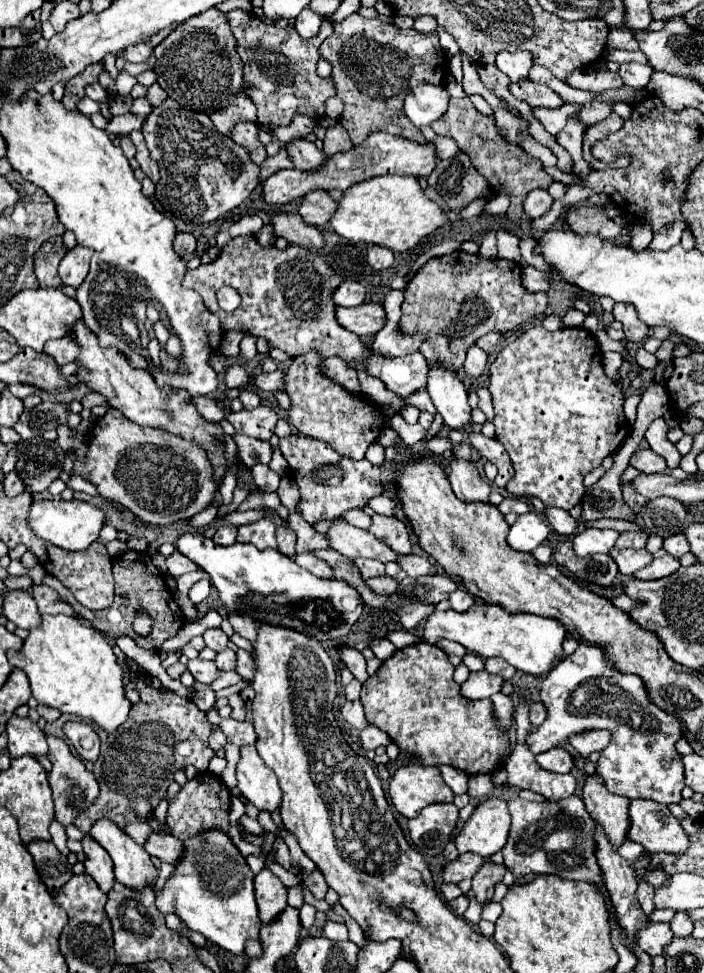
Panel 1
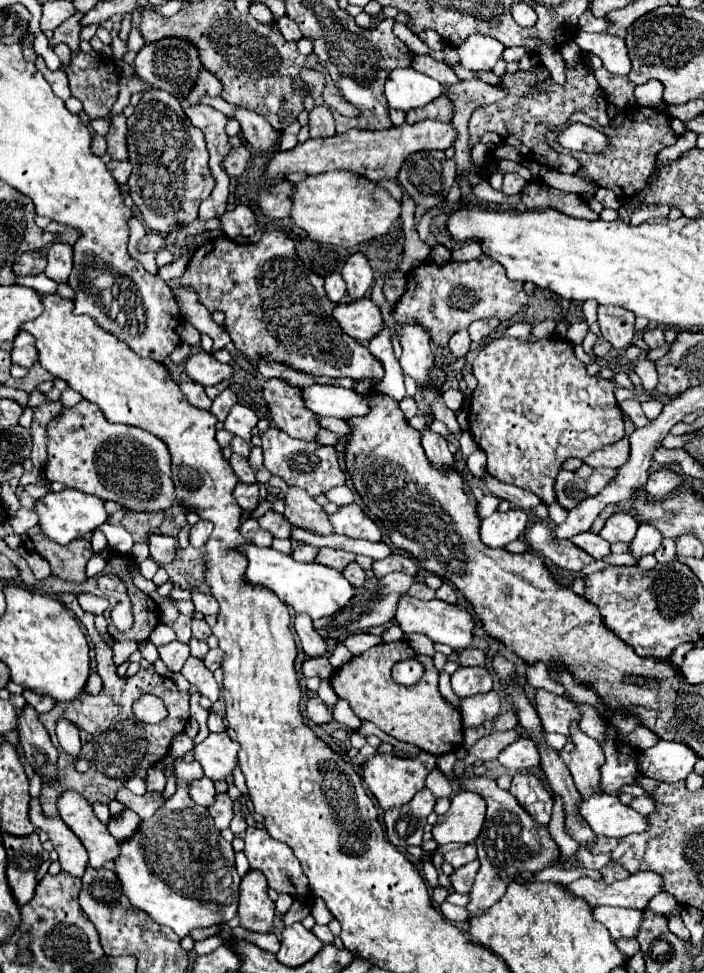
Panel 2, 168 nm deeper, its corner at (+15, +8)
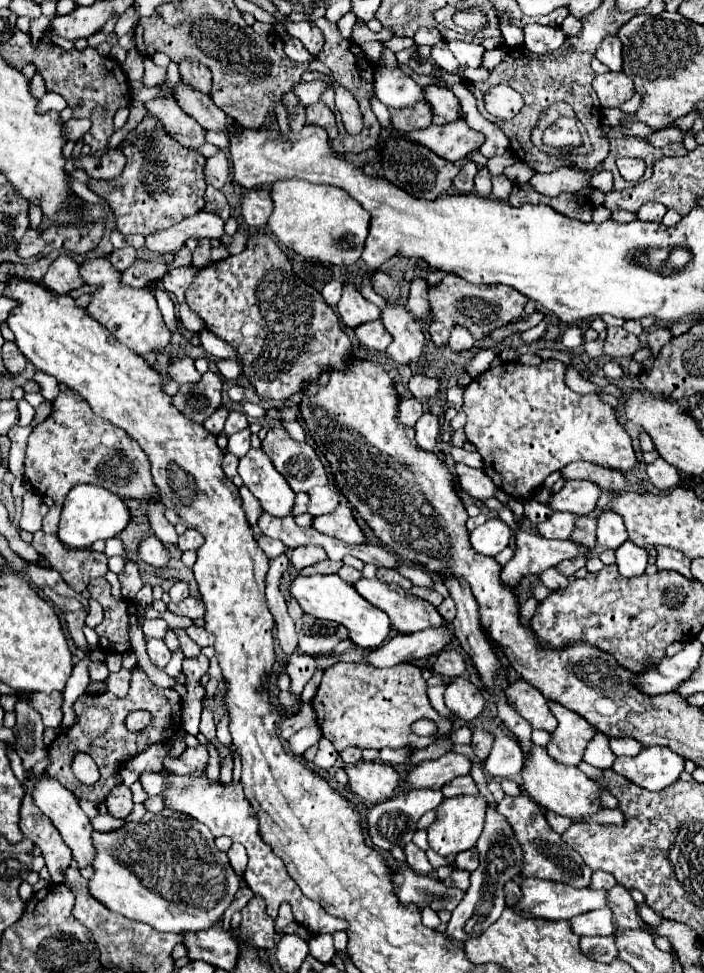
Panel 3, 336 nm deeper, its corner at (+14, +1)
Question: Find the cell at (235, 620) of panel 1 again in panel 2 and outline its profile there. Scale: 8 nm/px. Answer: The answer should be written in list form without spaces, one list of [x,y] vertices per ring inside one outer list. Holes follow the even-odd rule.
[[[201,592],[193,594],[193,604],[195,604],[195,610],[201,612],[203,616],[207,616],[207,614],[217,616],[217,612],[219,612],[217,600],[211,594],[201,594]]]

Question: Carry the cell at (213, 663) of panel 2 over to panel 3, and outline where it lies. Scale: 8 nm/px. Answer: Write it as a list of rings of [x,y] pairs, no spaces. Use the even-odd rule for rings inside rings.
[[[198,655],[198,657],[186,657],[184,663],[182,663],[182,673],[186,675],[186,687],[190,689],[198,689],[200,687],[200,677],[208,671],[210,663],[204,655]]]

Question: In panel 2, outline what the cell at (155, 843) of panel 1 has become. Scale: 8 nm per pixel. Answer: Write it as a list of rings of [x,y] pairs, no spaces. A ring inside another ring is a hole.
[[[125,810],[119,816],[113,816],[107,828],[119,842],[125,842],[125,838],[131,838],[137,832],[139,824],[141,824],[141,818],[137,818],[133,810]]]

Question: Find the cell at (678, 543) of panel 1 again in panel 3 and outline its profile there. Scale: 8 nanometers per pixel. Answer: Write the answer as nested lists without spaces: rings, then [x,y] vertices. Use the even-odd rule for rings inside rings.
[[[626,541],[624,545],[620,545],[616,549],[616,565],[618,565],[618,573],[622,577],[642,575],[648,565],[648,553],[646,553],[646,549]]]

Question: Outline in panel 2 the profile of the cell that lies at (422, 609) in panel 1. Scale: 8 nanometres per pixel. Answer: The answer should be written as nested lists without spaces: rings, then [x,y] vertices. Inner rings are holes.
[[[417,582],[417,584],[413,584],[413,588],[409,590],[409,596],[411,596],[411,598],[419,598],[419,600],[433,600],[433,598],[435,598],[435,592],[429,590],[429,588],[425,586],[425,582]]]

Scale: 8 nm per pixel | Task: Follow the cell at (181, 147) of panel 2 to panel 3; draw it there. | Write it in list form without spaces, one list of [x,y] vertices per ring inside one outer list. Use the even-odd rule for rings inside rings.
[[[144,117],[128,135],[128,139],[134,143],[124,149],[126,165],[116,181],[88,181],[88,189],[100,195],[114,211],[118,231],[122,235],[146,235],[158,229],[168,229],[204,207],[204,157],[178,145],[164,131],[164,127],[156,125],[154,121],[154,117]]]

